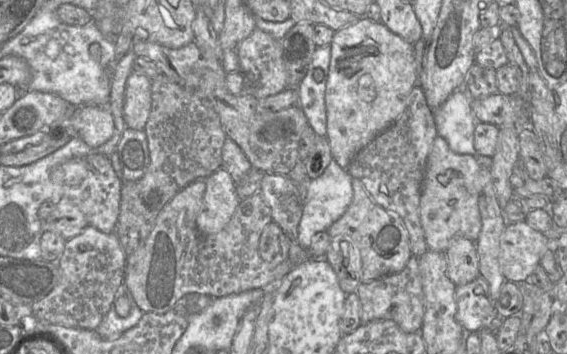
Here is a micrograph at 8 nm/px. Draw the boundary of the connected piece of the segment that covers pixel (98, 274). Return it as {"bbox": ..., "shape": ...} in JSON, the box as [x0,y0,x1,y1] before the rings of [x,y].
{"bbox":[31,226,126,330],"shape":[[[87,226],[80,234],[66,240],[57,265],[58,283],[44,298],[31,304],[33,315],[51,324],[96,330],[124,284],[126,254],[118,236],[115,232],[104,233]]]}

